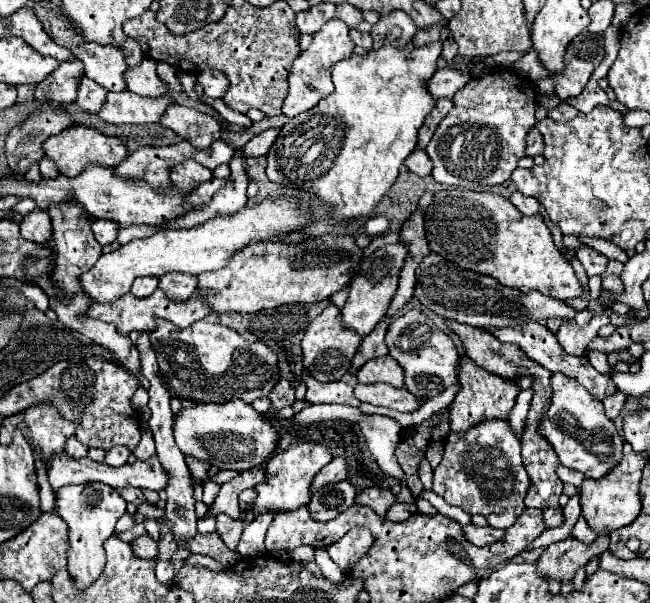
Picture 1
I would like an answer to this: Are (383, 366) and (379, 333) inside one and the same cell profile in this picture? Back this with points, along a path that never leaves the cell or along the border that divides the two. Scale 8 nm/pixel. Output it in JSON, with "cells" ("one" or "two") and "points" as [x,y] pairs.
{"cells":"two","points":[[357,370],[359,370],[365,363],[367,363],[369,359],[384,357],[385,355],[389,354]]}

